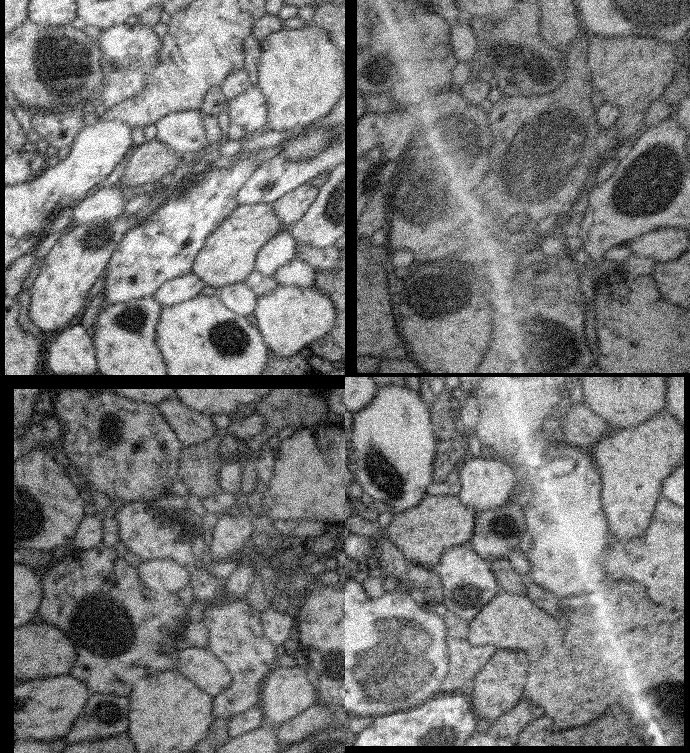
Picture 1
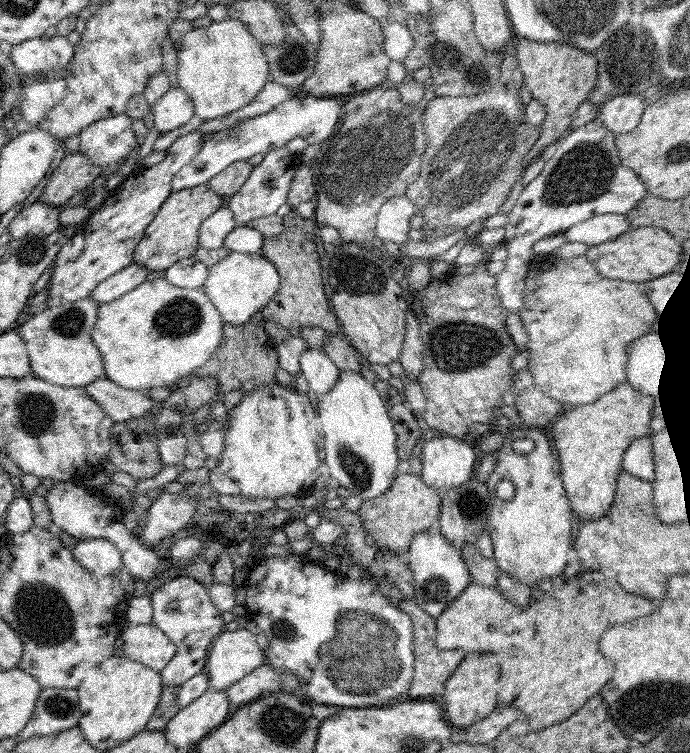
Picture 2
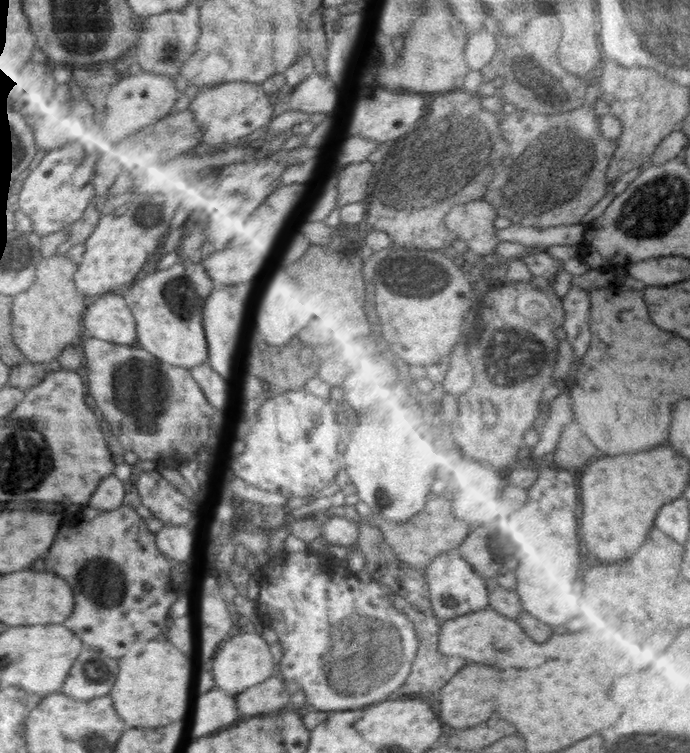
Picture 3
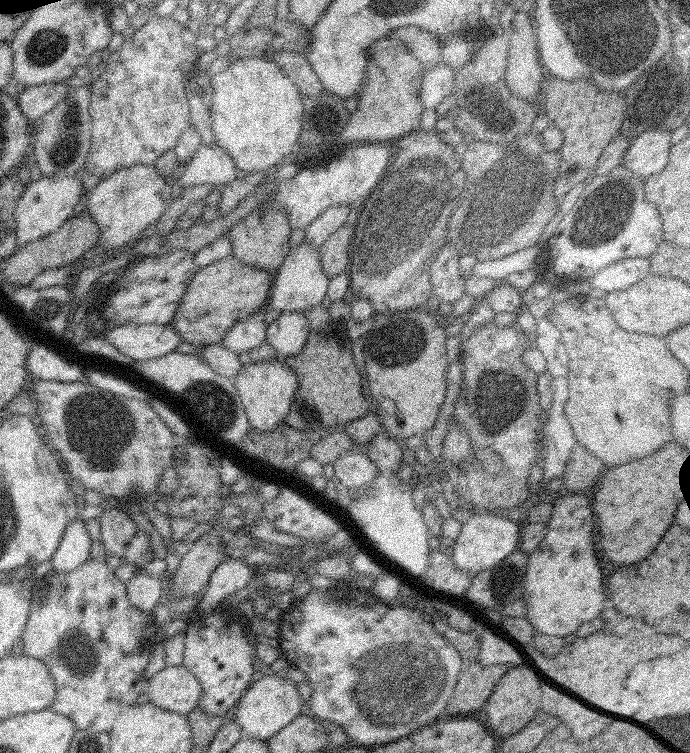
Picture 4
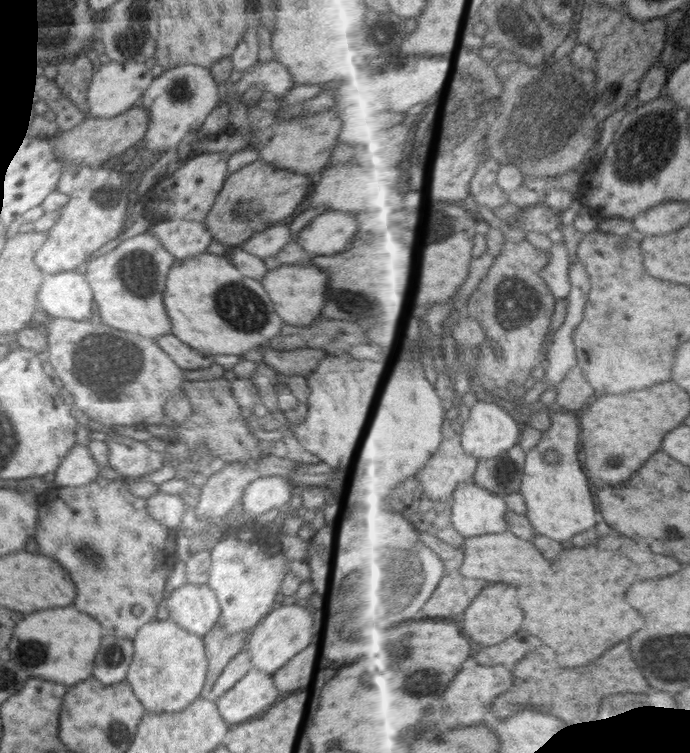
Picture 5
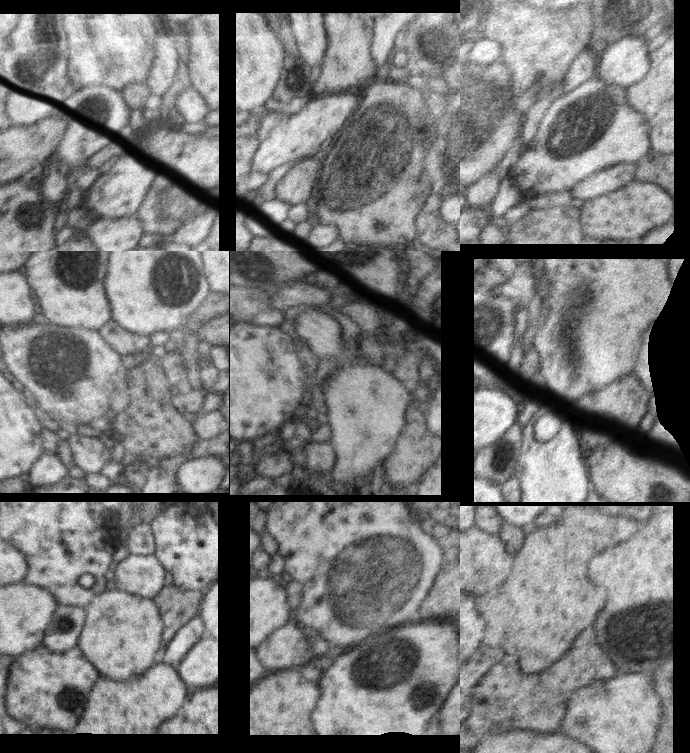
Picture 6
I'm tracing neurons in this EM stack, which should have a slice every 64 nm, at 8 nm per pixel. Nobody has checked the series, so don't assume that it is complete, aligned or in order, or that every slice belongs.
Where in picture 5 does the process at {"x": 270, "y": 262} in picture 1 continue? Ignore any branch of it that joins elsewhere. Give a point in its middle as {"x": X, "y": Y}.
{"x": 265, "y": 244}

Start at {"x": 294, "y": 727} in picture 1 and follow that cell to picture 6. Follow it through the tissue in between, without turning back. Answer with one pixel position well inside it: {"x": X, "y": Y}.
{"x": 288, "y": 645}

